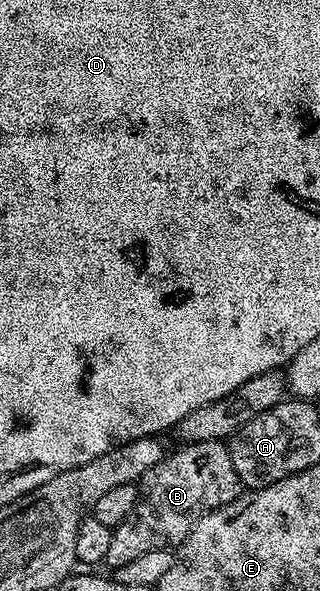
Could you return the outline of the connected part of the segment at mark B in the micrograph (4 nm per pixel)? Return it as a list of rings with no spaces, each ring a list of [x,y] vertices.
[[[226,441],[195,442],[181,446],[178,452],[170,451],[159,466],[151,466],[151,470],[141,476],[131,514],[113,529],[111,550],[107,550],[105,564],[116,570],[153,550],[176,549],[191,534],[201,516],[231,502],[242,491],[239,474],[235,474],[235,466],[231,466]]]

